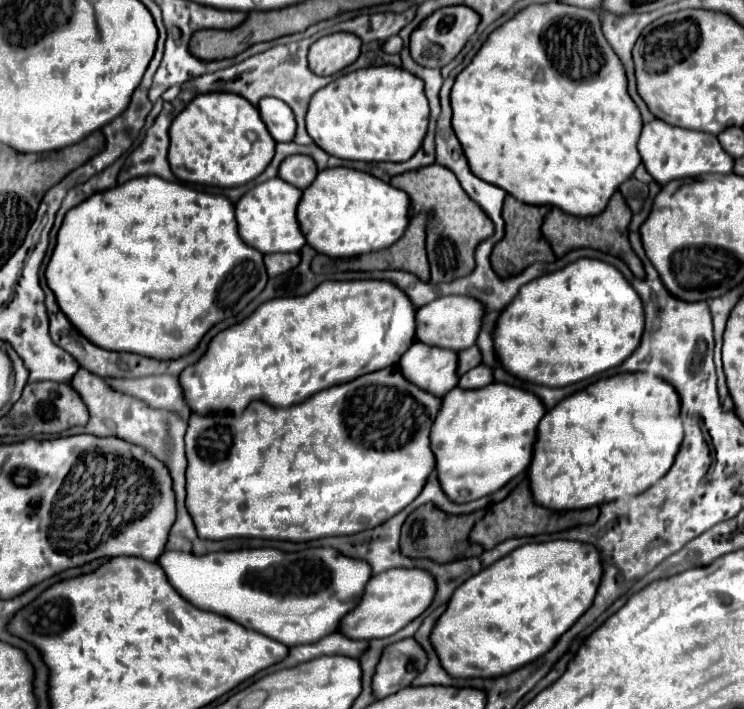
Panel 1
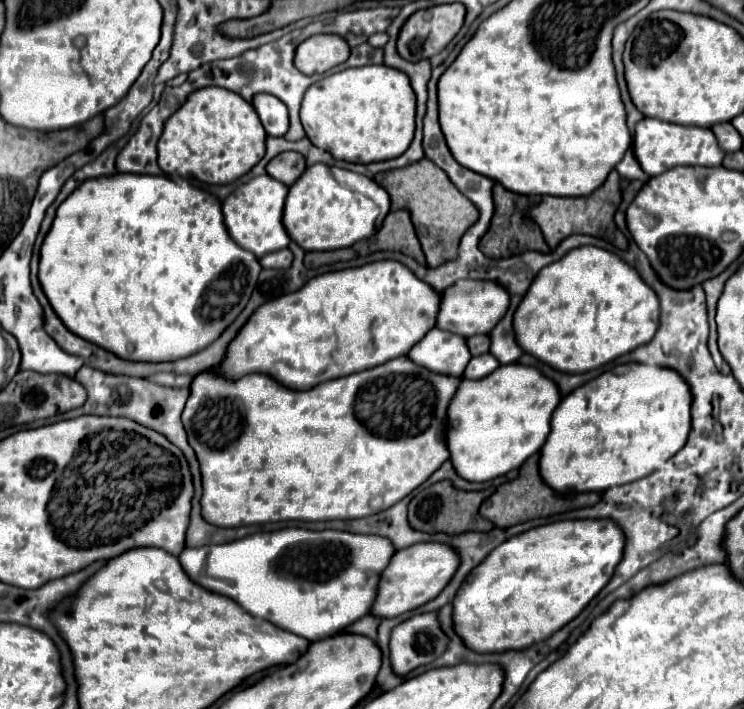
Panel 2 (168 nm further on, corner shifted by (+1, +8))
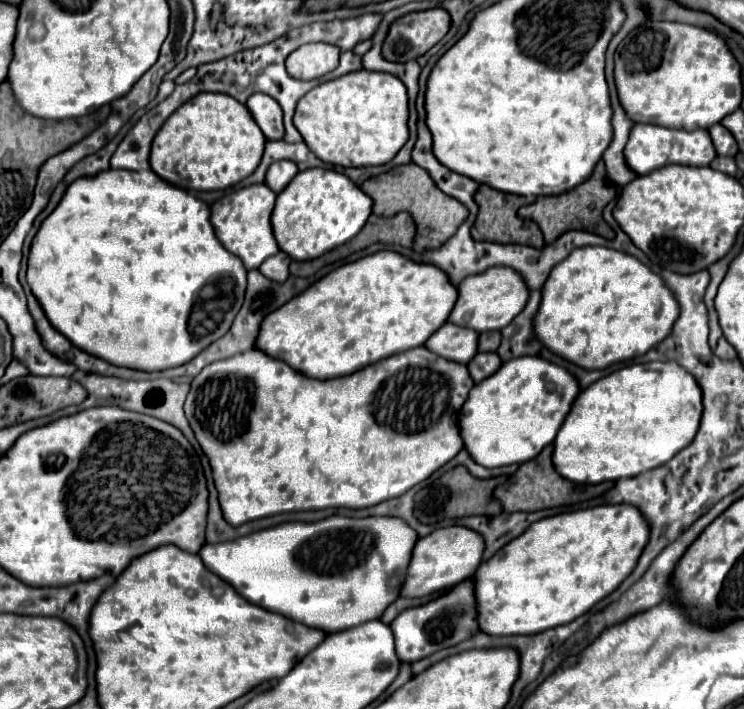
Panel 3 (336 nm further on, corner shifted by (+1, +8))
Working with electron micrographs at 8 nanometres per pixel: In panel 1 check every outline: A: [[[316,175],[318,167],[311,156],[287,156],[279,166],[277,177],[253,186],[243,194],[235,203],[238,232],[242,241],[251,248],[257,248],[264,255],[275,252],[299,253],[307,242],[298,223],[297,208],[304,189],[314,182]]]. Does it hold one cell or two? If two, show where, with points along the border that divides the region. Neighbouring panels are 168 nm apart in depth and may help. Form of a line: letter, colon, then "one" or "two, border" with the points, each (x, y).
A: two, border (277, 177), (279, 176), (285, 181), (296, 185), (302, 191)

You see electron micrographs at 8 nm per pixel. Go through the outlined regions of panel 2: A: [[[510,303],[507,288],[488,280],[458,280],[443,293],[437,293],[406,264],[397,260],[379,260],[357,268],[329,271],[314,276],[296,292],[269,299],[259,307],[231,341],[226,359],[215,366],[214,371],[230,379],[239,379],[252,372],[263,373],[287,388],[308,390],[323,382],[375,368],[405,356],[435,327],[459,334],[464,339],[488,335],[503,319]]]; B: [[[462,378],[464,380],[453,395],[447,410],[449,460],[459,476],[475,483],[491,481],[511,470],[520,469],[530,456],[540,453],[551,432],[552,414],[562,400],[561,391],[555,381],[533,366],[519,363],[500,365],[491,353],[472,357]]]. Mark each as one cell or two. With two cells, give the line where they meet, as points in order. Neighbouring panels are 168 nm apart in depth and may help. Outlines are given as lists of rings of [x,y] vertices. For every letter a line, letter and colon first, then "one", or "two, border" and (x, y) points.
A: two, border (440, 293), (439, 307), (435, 320), (436, 326)
B: two, border (499, 364), (484, 377), (479, 379), (464, 378)

